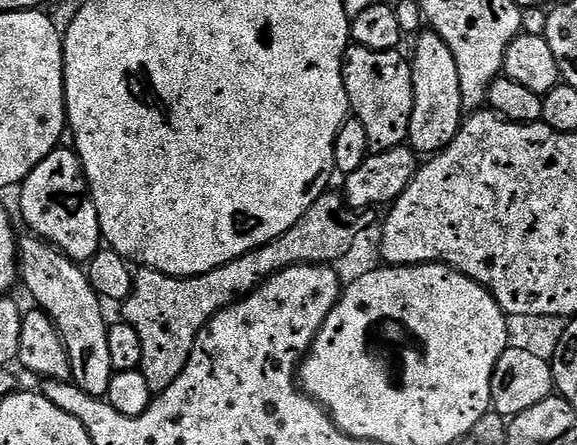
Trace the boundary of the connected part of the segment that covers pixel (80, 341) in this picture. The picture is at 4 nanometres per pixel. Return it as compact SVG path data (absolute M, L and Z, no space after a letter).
M24 234L18 240L18 276L22 284L28 287L29 294L36 299L35 307L52 319L52 324L58 330L62 342L68 347L72 383L78 385L82 390L86 390L86 394L101 398L107 397L113 374L110 366L110 349L106 343L109 321L104 320L105 305L90 286L87 271L77 261L58 251L53 244L48 244L39 236Z

